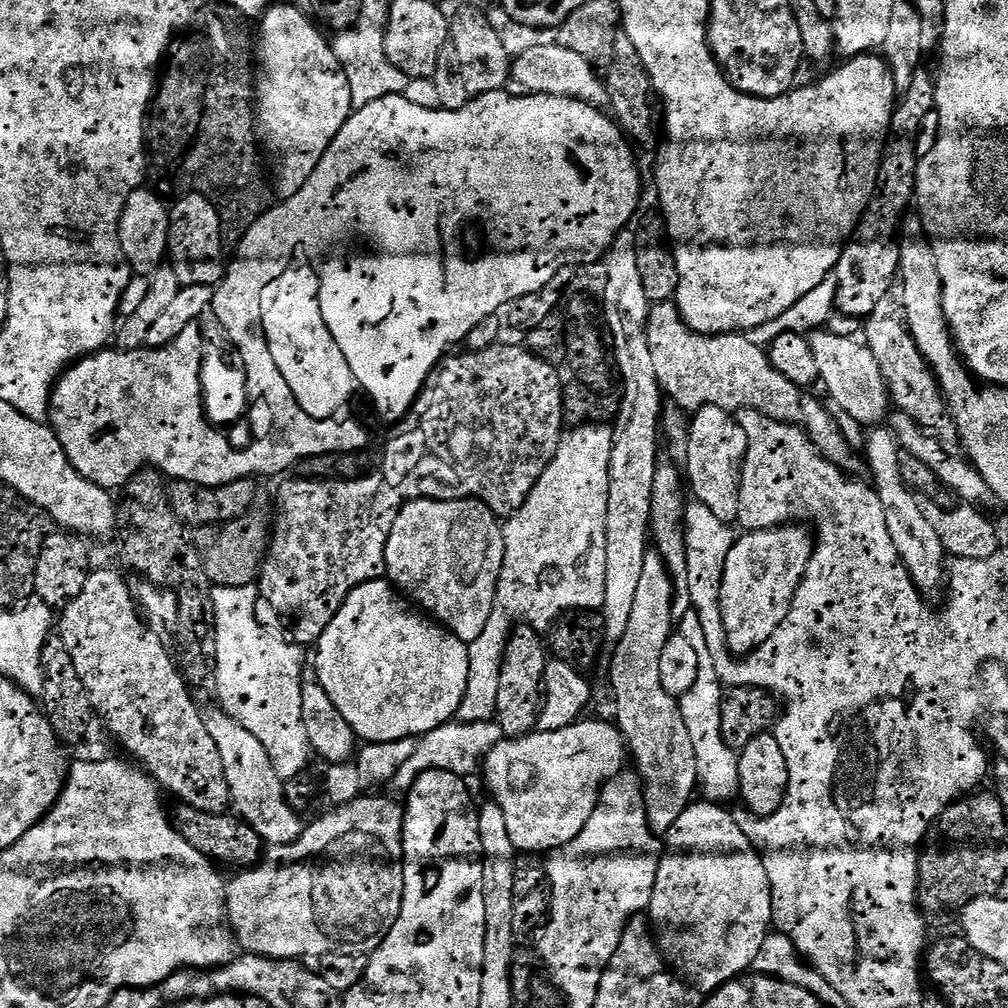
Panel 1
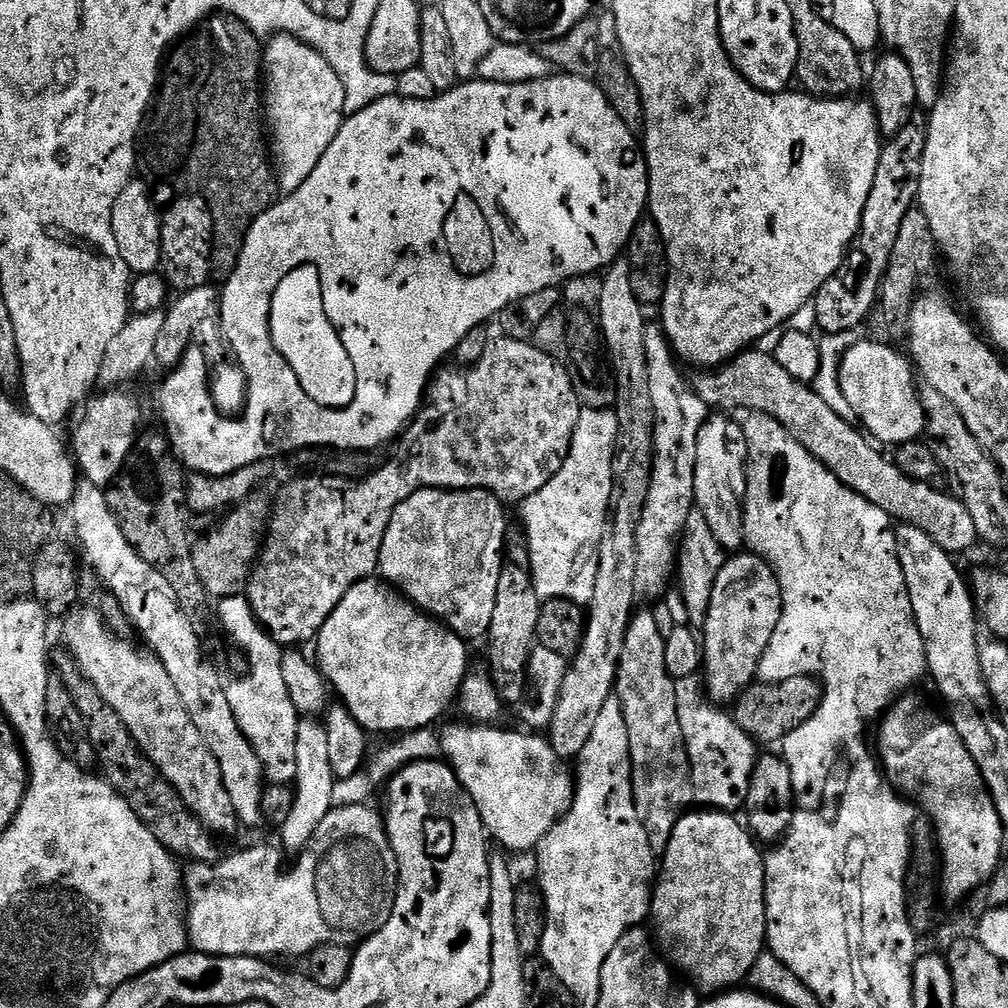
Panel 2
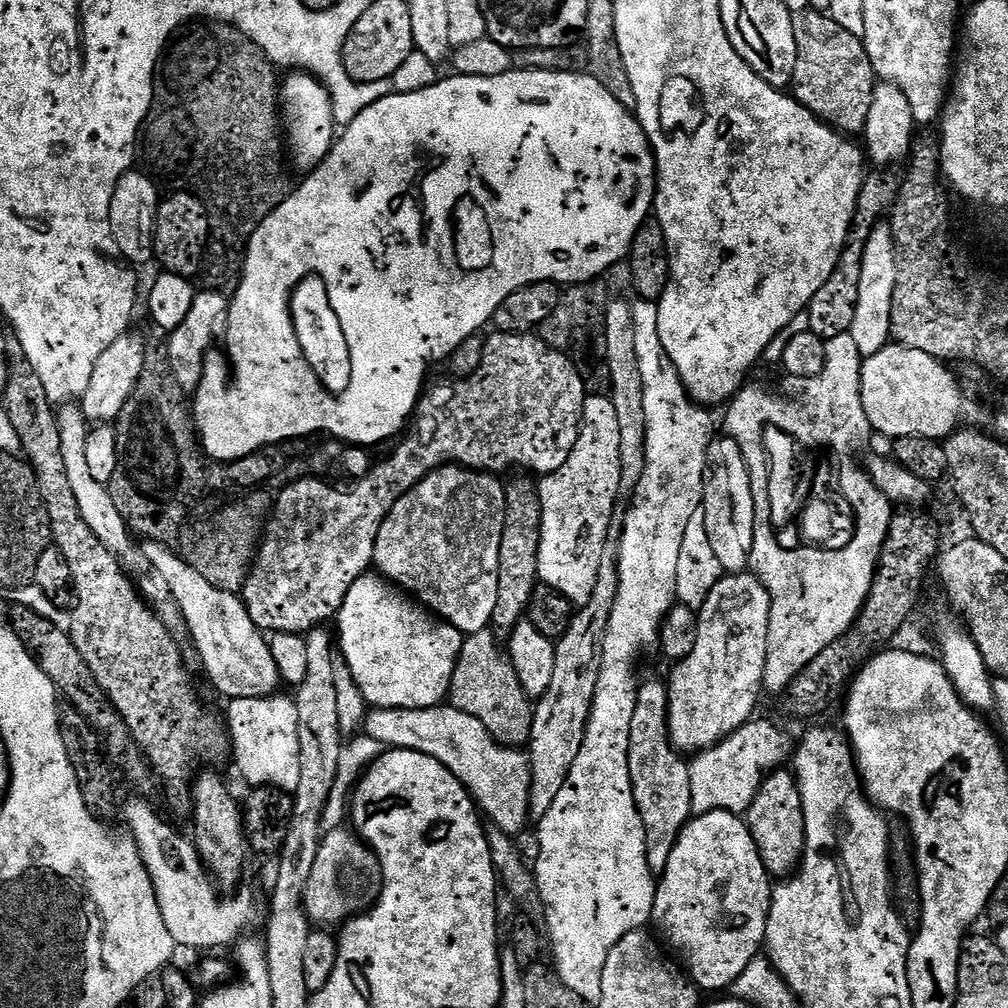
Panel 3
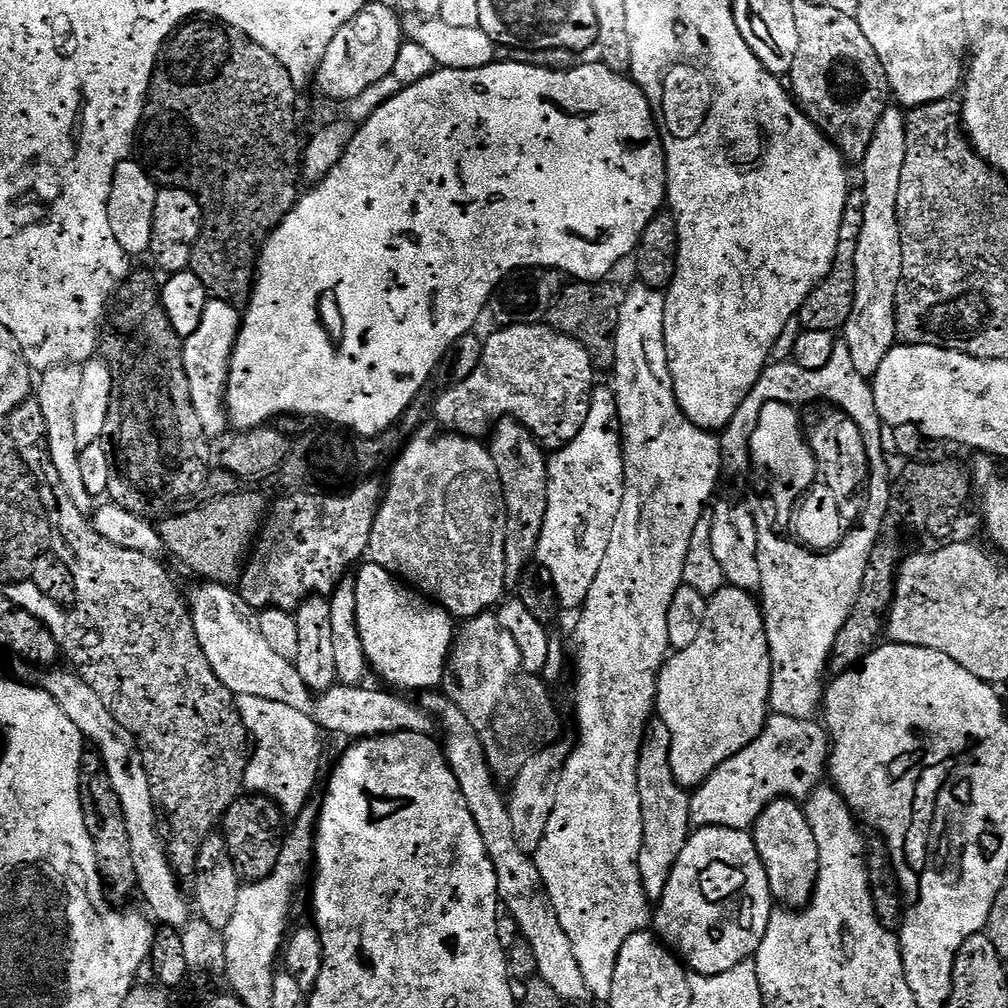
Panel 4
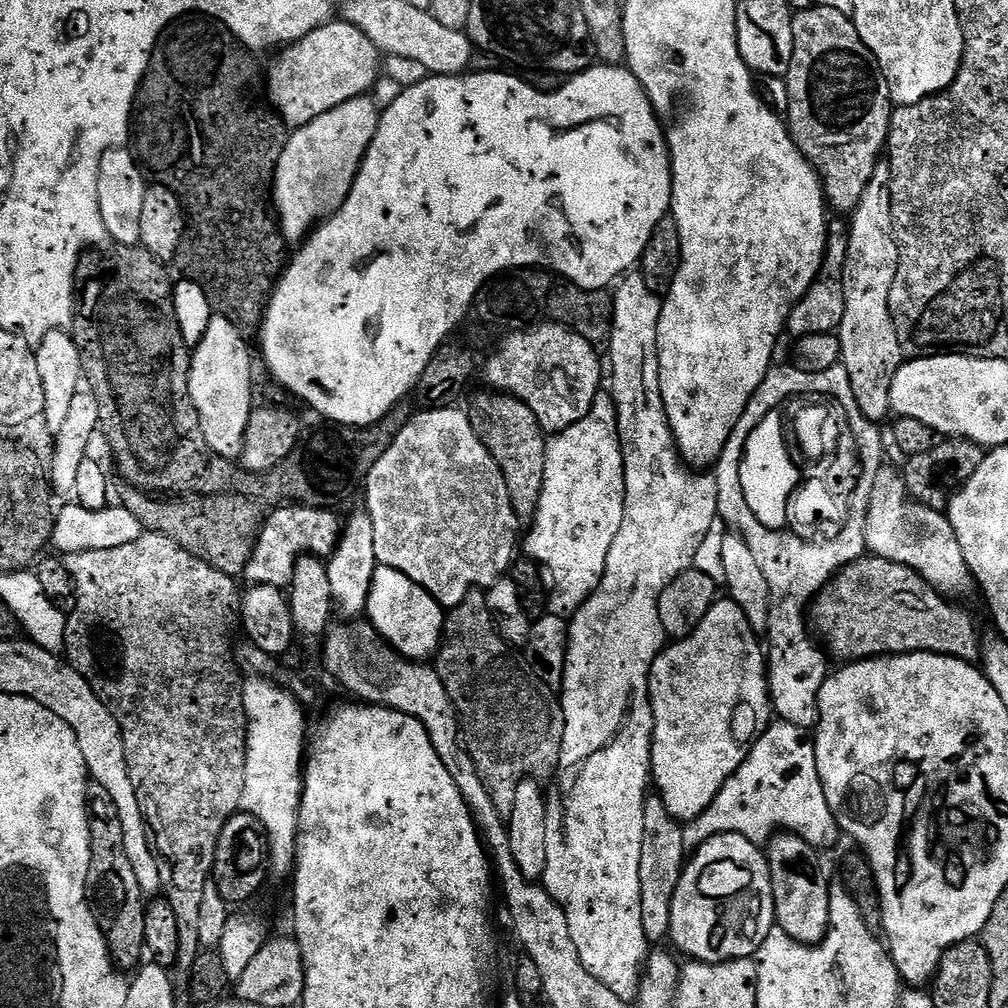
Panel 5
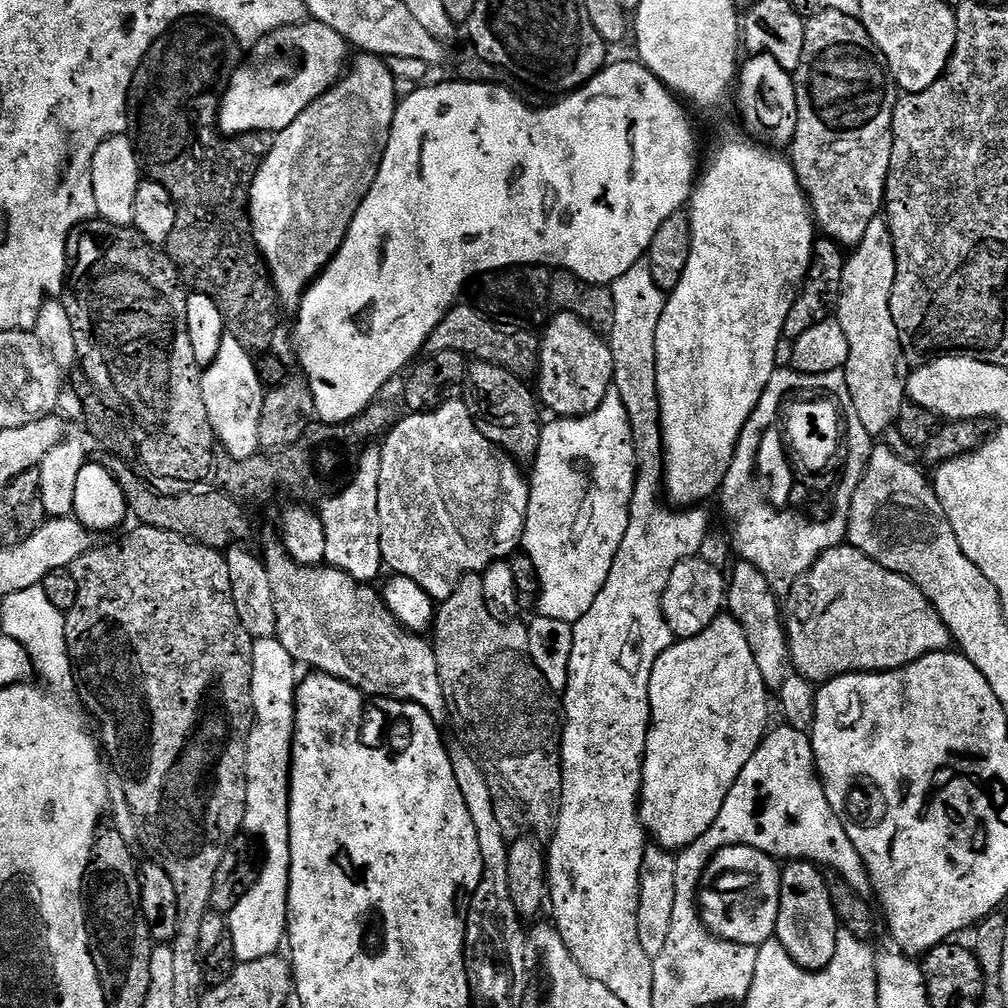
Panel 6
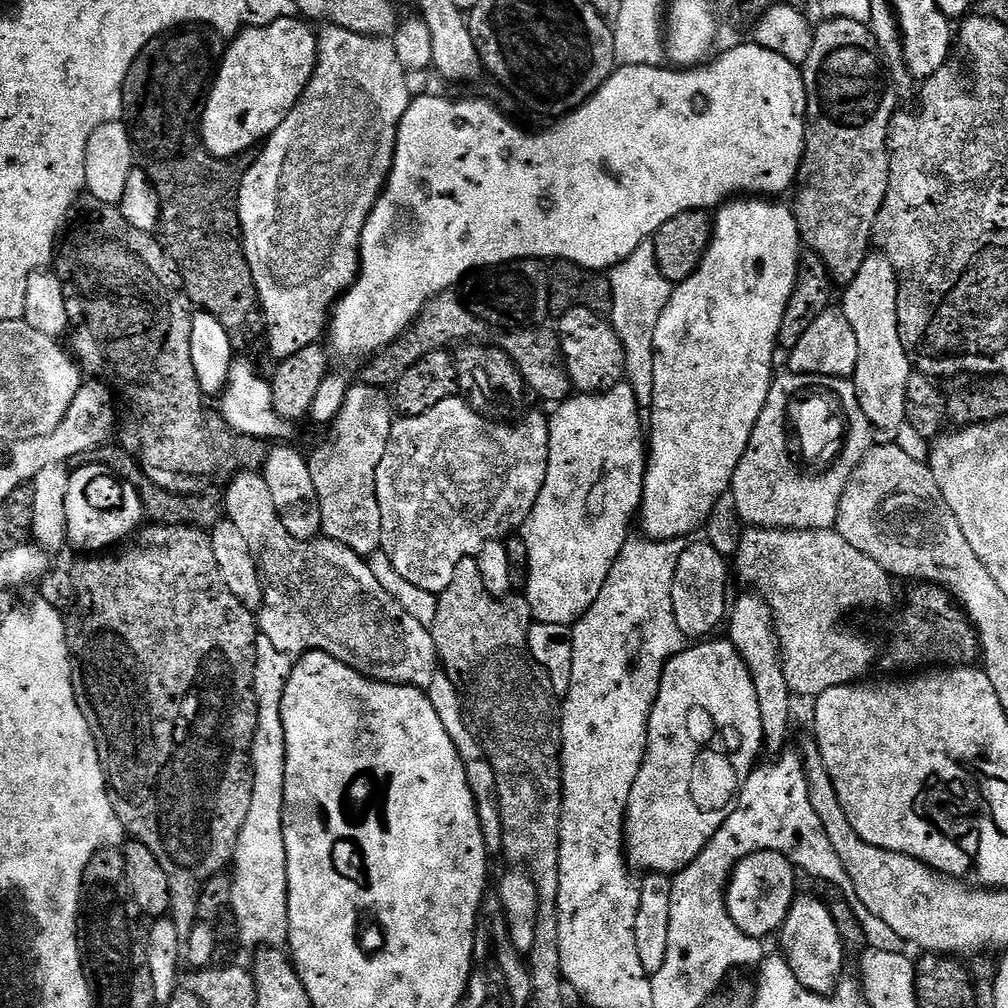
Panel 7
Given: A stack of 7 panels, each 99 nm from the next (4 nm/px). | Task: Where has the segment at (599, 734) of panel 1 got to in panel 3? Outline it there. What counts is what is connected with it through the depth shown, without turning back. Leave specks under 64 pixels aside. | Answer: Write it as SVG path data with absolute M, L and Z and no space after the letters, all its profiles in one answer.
M437 706L435 708L381 708L371 709L365 715L365 721L362 725L364 734L374 740L387 745L390 748L413 748L415 752L430 754L430 758L438 758L458 782L464 784L465 790L472 795L476 801L477 809L485 817L493 820L495 827L506 835L515 837L516 832L523 830L527 824L530 824L528 807L530 806L530 788L532 786L532 763L528 760L527 751L520 748L510 748L507 744L500 744L470 714L451 706Z

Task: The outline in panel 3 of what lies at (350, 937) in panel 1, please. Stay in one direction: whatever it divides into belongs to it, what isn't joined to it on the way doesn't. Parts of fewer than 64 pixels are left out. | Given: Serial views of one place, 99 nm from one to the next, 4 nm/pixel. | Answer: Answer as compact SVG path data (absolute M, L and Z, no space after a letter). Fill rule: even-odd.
M136 798L124 808L127 831L134 838L142 862L150 874L162 922L170 930L170 938L181 948L224 948L235 945L245 935L244 927L252 916L252 896L240 892L233 900L220 901L217 885L208 868L200 860L195 843L175 832L150 805L147 799ZM343 826L333 832L323 833L318 858L314 858L314 870L310 870L310 882L306 882L304 891L304 909L308 911L309 921L316 926L332 926L328 924L343 925L354 916L359 916L372 907L380 898L384 889L384 875L376 853L356 835L351 827Z

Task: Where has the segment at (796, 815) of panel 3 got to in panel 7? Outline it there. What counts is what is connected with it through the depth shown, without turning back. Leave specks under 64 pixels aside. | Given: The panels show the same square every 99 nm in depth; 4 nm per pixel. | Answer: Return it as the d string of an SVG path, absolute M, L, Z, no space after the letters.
M797 895L779 930L778 939L784 961L790 966L790 970L794 970L794 978L798 978L798 982L802 982L806 990L820 996L835 993L842 979L840 971L844 968L846 953L842 938L838 938L838 926L834 926L834 918L830 918L830 910L819 895Z

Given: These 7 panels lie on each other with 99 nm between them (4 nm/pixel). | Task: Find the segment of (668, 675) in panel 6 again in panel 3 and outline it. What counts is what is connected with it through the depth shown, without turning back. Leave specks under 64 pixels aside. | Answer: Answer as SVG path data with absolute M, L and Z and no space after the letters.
M751 571L734 572L731 574L724 574L719 577L707 589L708 597L704 600L704 605L699 605L698 615L700 621L698 622L698 642L694 642L694 650L688 655L685 660L679 661L675 665L676 668L672 672L672 677L667 677L666 683L668 685L668 729L672 735L672 742L677 749L685 750L684 748L696 748L695 750L707 750L716 747L720 741L726 739L728 736L733 736L740 727L749 723L753 719L752 716L756 712L756 703L760 700L760 691L766 688L766 677L764 671L766 670L766 654L768 653L768 638L770 629L773 627L770 622L770 594L767 586L760 581L760 577L753 574Z

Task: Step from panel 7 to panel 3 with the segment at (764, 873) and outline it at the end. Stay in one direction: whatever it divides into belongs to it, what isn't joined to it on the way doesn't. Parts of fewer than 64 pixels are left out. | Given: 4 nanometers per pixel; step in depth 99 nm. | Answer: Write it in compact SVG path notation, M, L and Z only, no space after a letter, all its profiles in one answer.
M707 812L706 814L702 814L701 816L696 816L695 818L689 820L688 824L684 829L682 830L682 834L678 838L678 842L674 846L673 852L670 854L670 862L666 862L666 870L663 872L662 875L658 878L658 883L656 885L656 897L654 898L654 910L652 911L652 919L650 921L651 927L656 927L658 931L660 931L659 939L663 941L665 945L670 949L672 947L671 955L675 957L677 961L682 965L683 971L687 973L687 975L690 977L693 984L696 985L697 989L701 993L704 992L716 992L712 994L720 994L723 992L720 992L723 990L731 989L732 983L735 982L735 980L738 979L738 977L742 974L742 970L746 970L746 966L750 966L750 962L752 959L755 958L755 956L761 955L762 949L764 948L764 935L766 934L766 926L768 925L768 911L770 910L770 906L772 905L772 889L774 887L773 881L770 879L768 871L764 869L764 863L762 862L762 858L758 854L758 846L754 846L754 838L750 834L750 830L748 829L747 823L737 813L734 812Z

